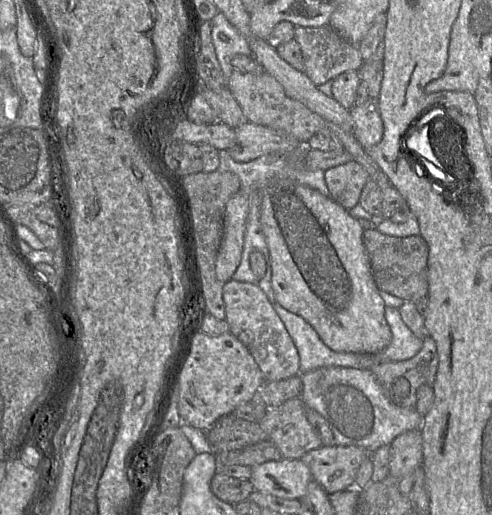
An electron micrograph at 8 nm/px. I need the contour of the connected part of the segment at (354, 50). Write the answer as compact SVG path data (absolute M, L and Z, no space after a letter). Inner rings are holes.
M329 25L320 27L295 26L294 40L301 48L304 61L304 73L316 85L322 85L333 80L338 75L350 71L358 71L363 64L358 45L351 44L342 38Z

